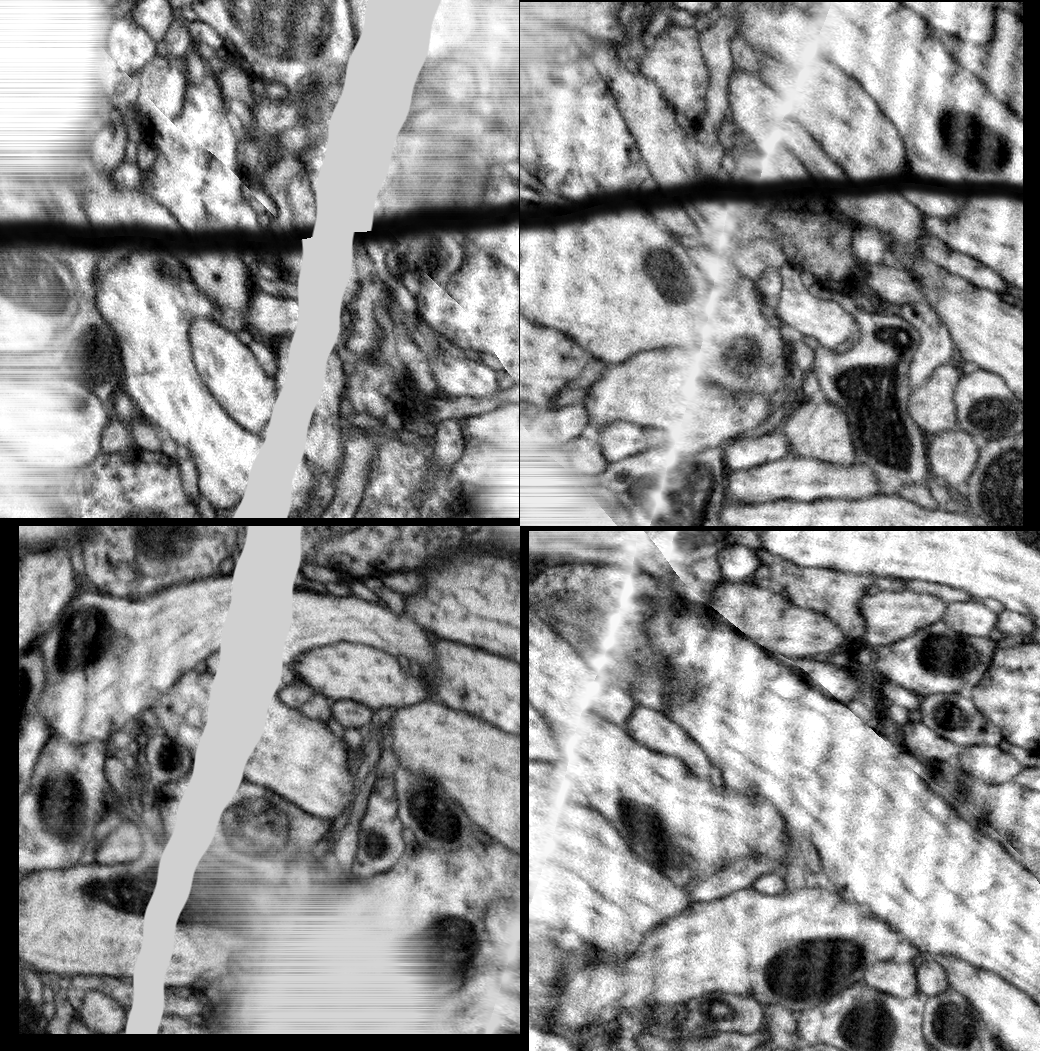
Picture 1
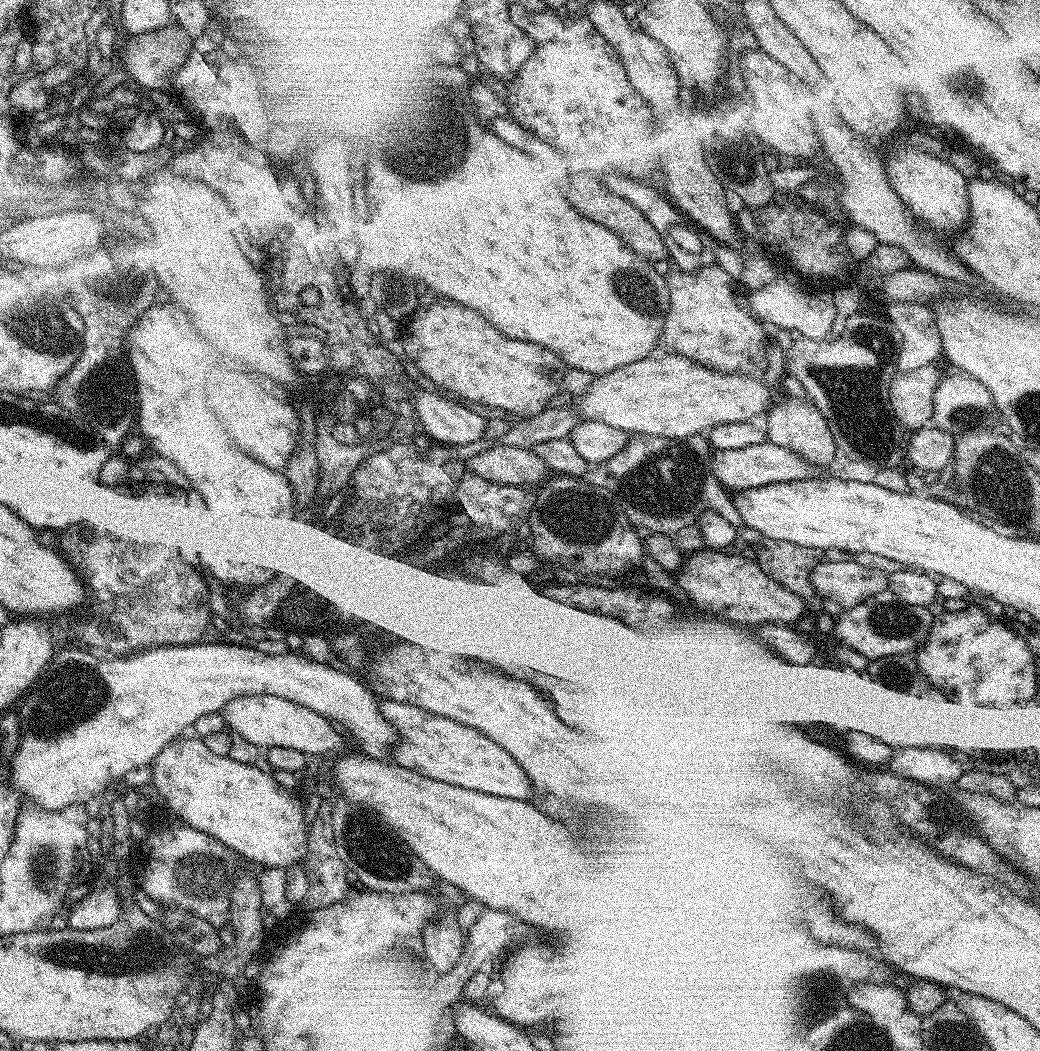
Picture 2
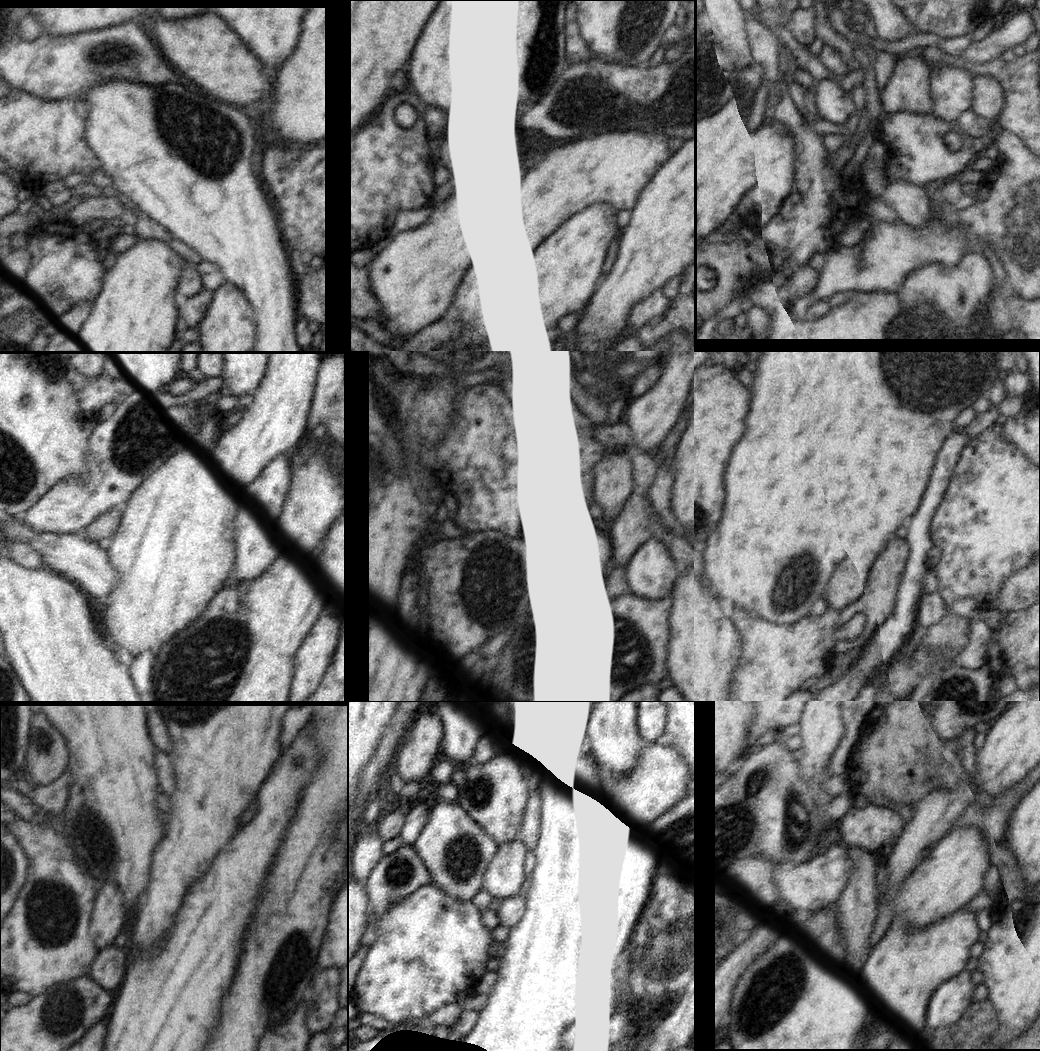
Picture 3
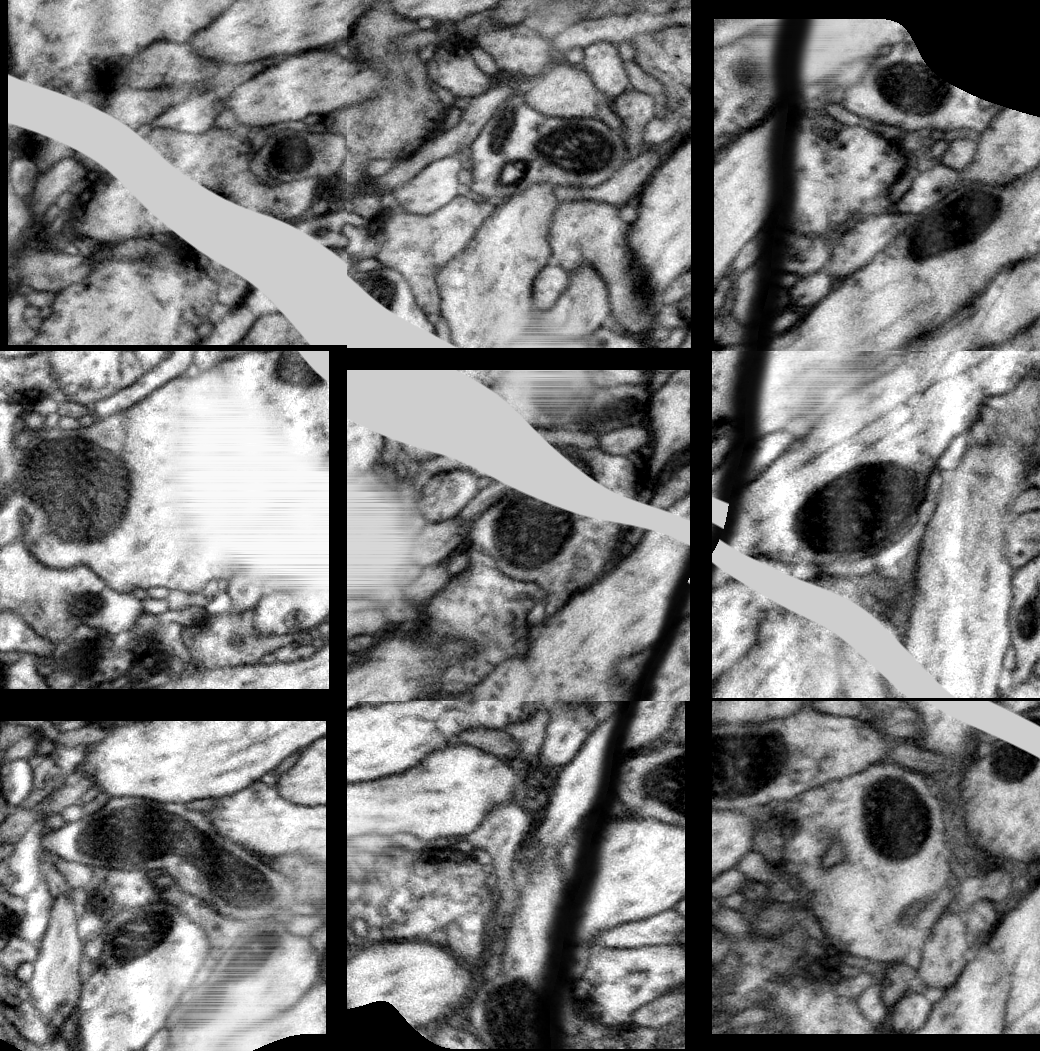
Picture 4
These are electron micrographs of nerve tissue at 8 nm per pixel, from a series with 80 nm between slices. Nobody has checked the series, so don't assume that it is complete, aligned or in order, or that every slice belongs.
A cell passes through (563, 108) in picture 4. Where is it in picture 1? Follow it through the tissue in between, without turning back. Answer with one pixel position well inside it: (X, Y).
(933, 407)

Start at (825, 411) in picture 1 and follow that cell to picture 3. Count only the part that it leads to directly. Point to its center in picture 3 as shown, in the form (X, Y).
(658, 782)

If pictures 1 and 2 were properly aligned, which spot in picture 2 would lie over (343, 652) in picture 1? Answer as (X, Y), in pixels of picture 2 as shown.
(273, 704)

